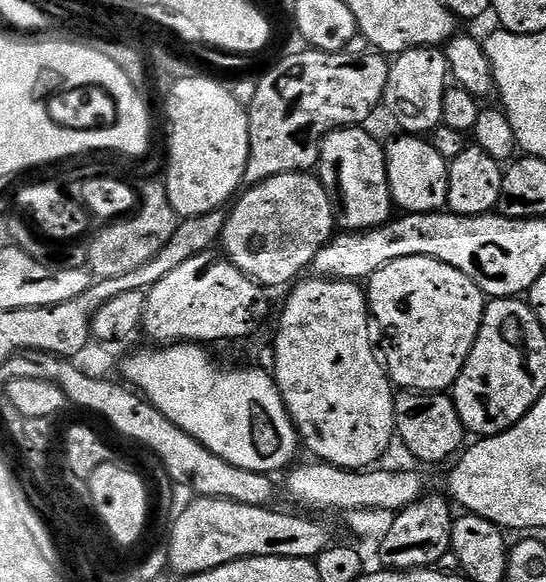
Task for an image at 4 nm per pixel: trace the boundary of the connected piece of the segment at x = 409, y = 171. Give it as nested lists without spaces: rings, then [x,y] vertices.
[[[404,134],[386,144],[387,180],[394,206],[400,212],[416,215],[426,211],[442,211],[447,207],[449,193],[448,160],[433,149],[430,141],[423,137]]]

